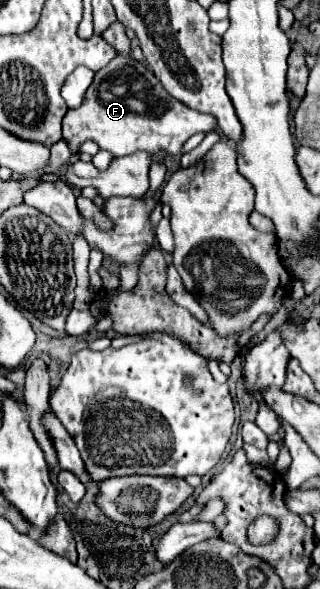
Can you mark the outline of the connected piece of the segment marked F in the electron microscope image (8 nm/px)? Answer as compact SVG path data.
M116 55L108 67L94 75L82 105L68 109L62 139L68 143L72 155L78 155L80 145L86 141L98 143L100 149L108 149L114 157L130 155L134 151L150 151L152 155L166 151L168 155L176 155L194 133L210 133L214 129L216 119L212 115L184 107L160 87L160 81L148 67L134 57Z

